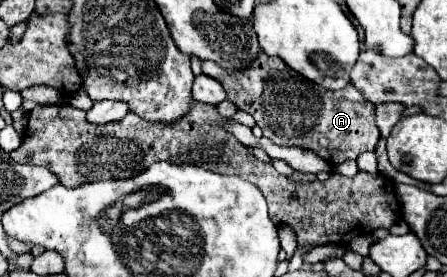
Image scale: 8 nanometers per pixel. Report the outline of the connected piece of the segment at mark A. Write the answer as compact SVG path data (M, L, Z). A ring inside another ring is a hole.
M265 52L253 60L251 68L239 74L229 74L209 60L203 62L203 72L221 82L227 100L239 110L249 112L257 126L263 128L263 136L277 146L307 148L335 166L345 160L357 160L357 156L367 150L375 150L381 138L375 124L375 106L367 102L353 84L337 92L325 90L293 72L283 60L267 56Z

